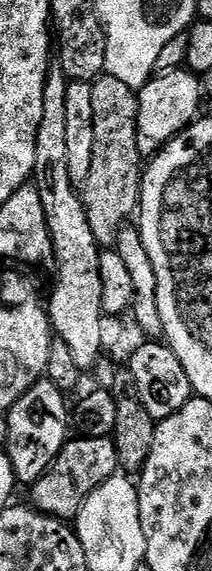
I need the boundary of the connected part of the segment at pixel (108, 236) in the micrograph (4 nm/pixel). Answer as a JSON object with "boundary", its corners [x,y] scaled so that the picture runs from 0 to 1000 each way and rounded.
{"boundary":[[[486,130],[434,145],[425,179],[443,182],[443,275],[425,282],[425,310],[387,322],[387,347],[406,380],[425,380],[425,403],[476,434],[533,431],[557,408],[646,375],[660,361],[660,326],[679,315],[670,273],[651,261],[651,177],[646,161],[613,149],[557,142],[557,135]]]}

